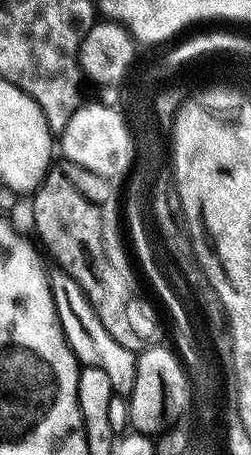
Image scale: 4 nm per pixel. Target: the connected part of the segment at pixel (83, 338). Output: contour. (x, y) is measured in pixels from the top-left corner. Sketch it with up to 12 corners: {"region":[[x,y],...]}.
{"region":[[67,272],[48,277],[78,364],[132,392],[137,355],[119,345]]}

